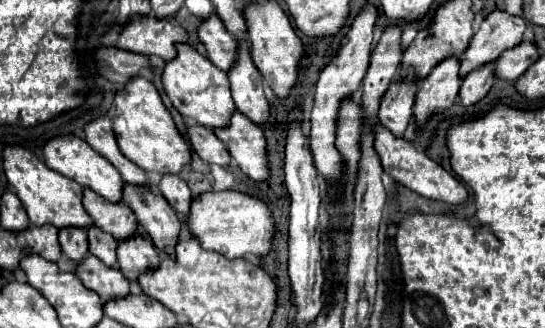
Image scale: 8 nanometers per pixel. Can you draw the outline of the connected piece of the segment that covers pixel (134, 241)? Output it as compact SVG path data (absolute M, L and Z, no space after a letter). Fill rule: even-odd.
M139 233L125 241L119 241L117 263L127 279L135 279L139 273L155 269L155 265L159 265L159 255L153 241L147 235Z

